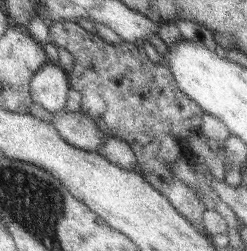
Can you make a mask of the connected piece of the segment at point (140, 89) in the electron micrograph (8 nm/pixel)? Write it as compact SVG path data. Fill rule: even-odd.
M73 21L53 23L50 25L50 34L55 38L53 46L64 48L73 56L73 66L68 72L68 76L72 88L82 96L81 106L85 110L85 114L89 113L89 116L95 120L95 126L101 133L107 137L123 140L133 150L137 173L157 189L176 213L183 216L199 233L205 235L202 225L204 205L196 198L196 195L190 190L191 188L173 177L168 170L168 166L175 160L187 160L192 164L195 162L195 158L187 147L186 139L189 132L198 131L202 110L196 108L193 102L175 86L175 79L172 78L167 65L155 64L147 59L142 45L136 46L125 41L116 45L107 44L95 33L84 30Z

